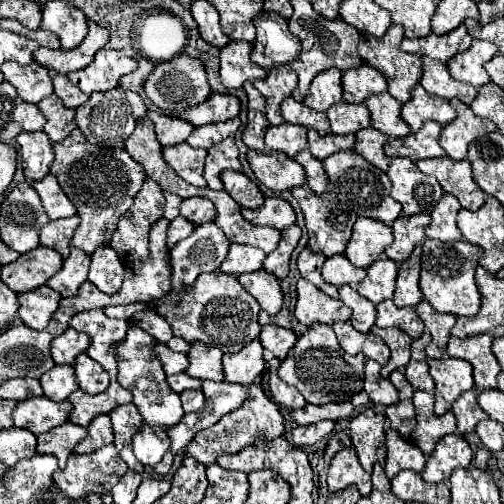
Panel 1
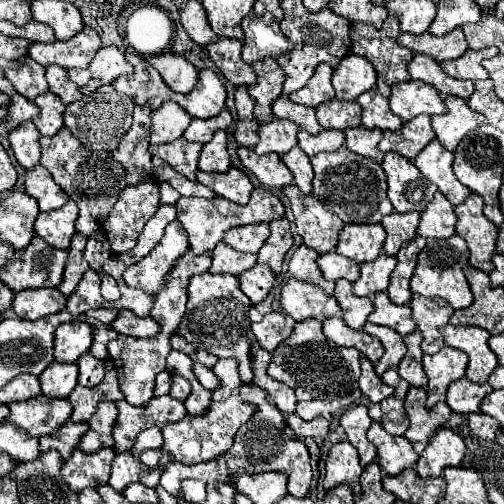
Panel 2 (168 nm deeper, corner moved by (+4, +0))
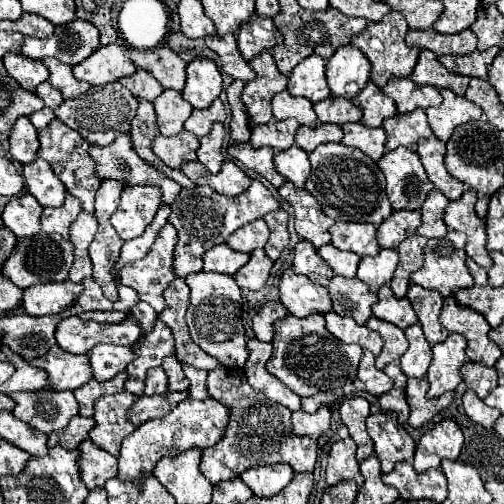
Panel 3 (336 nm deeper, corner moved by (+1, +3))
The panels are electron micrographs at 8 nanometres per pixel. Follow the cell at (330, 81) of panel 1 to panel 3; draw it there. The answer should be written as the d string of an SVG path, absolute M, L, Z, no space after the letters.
M313 54L299 62L289 74L287 92L291 96L309 98L311 102L321 102L323 98L331 96L329 84L325 80L325 60Z

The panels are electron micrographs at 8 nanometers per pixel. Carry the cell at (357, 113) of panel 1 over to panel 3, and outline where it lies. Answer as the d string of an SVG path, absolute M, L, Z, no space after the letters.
M329 96L317 104L313 104L313 110L319 118L319 122L331 122L331 124L347 124L347 122L361 122L361 108L355 106L347 98Z

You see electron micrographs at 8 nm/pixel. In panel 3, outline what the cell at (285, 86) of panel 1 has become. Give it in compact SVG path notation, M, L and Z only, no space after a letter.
M269 52L255 56L251 68L257 72L257 78L247 82L241 94L241 100L247 108L251 124L267 124L271 114L271 98L277 92L283 92L287 86L287 76L283 76Z

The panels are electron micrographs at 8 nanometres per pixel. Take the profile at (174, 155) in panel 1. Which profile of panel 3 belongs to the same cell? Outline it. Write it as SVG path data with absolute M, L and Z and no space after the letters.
M187 130L177 136L157 136L153 140L153 154L167 166L179 168L183 162L195 160L199 138Z

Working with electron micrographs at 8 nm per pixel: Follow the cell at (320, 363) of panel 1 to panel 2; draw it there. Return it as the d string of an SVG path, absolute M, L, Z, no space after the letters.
M306 319L296 323L292 335L272 351L268 375L292 387L298 401L340 399L358 389L360 353L356 349L338 347L336 343L328 341L322 333L322 323L318 319Z

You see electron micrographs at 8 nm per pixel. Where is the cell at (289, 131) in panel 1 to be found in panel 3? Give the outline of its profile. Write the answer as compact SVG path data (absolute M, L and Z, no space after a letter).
M291 118L283 120L283 122L271 120L267 124L253 126L249 142L255 148L271 146L273 150L287 150L287 148L291 148L295 144L295 132L297 132L297 128L299 128L299 124L295 120L291 120Z

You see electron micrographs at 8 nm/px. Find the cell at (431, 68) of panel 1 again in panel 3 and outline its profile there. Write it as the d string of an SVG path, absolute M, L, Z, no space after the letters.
M421 50L411 80L417 84L431 84L435 88L449 88L457 96L463 96L471 78L449 72L431 50Z

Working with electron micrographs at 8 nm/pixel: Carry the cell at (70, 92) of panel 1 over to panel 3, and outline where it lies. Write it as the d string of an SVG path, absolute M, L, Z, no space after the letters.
M47 58L47 60L43 60L43 64L49 68L49 84L51 84L53 88L57 88L57 90L63 94L65 100L79 96L79 94L87 88L87 84L79 82L79 80L73 76L71 66L61 64L61 62L55 60L55 58Z

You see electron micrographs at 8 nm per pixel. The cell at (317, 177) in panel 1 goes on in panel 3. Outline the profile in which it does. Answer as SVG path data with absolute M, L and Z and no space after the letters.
M291 146L283 152L277 152L275 158L273 158L273 164L275 164L275 170L285 176L289 182L295 184L295 188L303 188L305 186L305 180L311 172L311 164L309 164L309 156L305 150L297 148L297 146Z

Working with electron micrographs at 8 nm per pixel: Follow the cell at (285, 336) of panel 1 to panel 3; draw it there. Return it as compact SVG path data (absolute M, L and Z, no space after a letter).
M267 302L261 306L261 310L253 316L253 332L261 342L273 340L273 324L281 318L285 318L289 312L281 302Z

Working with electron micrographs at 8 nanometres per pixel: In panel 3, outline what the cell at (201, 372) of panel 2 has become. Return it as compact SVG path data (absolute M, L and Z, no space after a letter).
M225 366L211 370L209 378L207 378L207 388L209 388L209 396L211 398L215 398L221 404L227 404L231 408L231 416L229 416L227 430L223 434L223 440L219 440L215 446L203 450L201 472L211 484L219 484L221 480L235 478L241 472L245 472L247 468L259 468L259 466L277 464L277 462L289 464L295 472L313 472L315 460L317 460L317 444L315 444L315 440L307 438L307 436L303 436L303 438L295 436L291 432L291 412L283 404L273 402L267 396L263 396L263 392L251 388L247 378L243 376L243 370L239 370L239 368L225 368Z

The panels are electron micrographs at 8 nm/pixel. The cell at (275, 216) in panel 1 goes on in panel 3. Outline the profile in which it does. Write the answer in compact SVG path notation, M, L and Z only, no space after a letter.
M253 180L253 184L239 196L227 198L219 192L215 192L211 186L195 186L195 188L183 188L179 196L175 198L175 204L171 204L171 216L169 222L177 228L179 240L175 244L175 260L173 260L173 272L179 278L185 278L189 274L195 274L201 270L203 260L201 256L227 240L237 228L263 218L267 212L279 210L279 202L271 196L271 192L259 182Z

